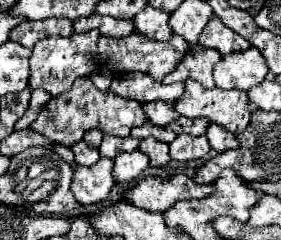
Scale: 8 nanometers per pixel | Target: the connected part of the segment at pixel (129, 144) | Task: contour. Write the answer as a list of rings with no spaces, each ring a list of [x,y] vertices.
[[[104,135],[102,145],[100,145],[100,155],[114,159],[122,151],[134,151],[134,149],[138,149],[138,143],[140,143],[140,139],[134,139],[134,137],[122,139],[122,137]]]

